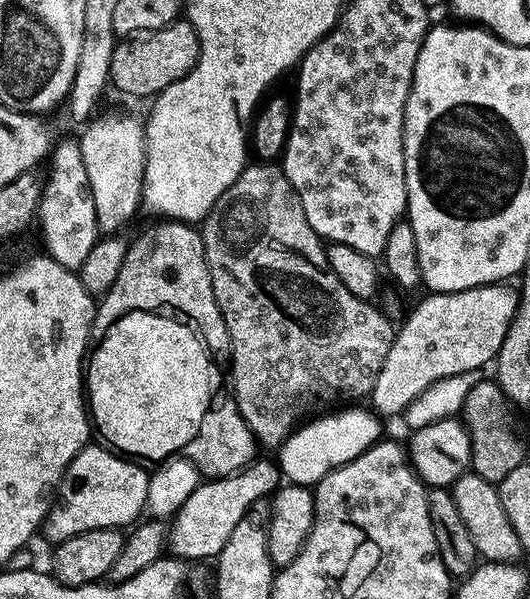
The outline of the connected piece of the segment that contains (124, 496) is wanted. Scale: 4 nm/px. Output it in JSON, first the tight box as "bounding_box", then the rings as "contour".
{"bounding_box":[46,443,149,543],"contour":[[[96,443],[89,444],[65,471],[64,480],[58,486],[60,502],[51,506],[46,522],[46,533],[48,529],[48,537],[55,543],[66,542],[90,531],[124,531],[127,525],[135,526],[141,520],[139,517],[145,516],[149,470],[139,469],[144,467],[135,460],[117,455],[111,448],[103,448],[99,449]]]}

